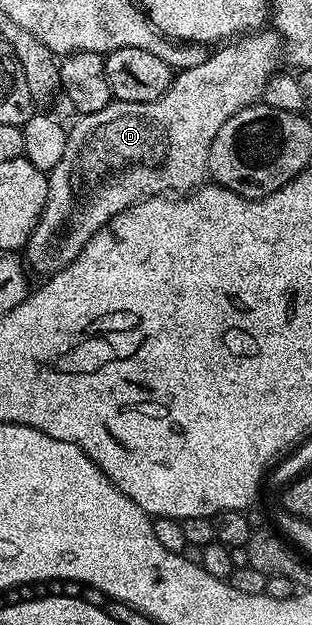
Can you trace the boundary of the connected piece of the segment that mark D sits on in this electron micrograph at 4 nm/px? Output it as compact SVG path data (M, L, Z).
M269 27L252 35L242 36L226 44L218 53L210 52L199 67L182 69L174 76L171 87L159 99L147 103L110 101L103 111L87 113L76 118L73 129L68 130L67 147L63 159L47 174L49 190L47 203L41 212L41 221L31 231L23 250L23 261L30 270L41 275L52 275L67 267L87 247L89 240L115 215L149 197L172 194L185 195L196 190L206 180L209 152L219 127L239 110L262 100L265 85L278 72L277 60L283 57L283 38Z

